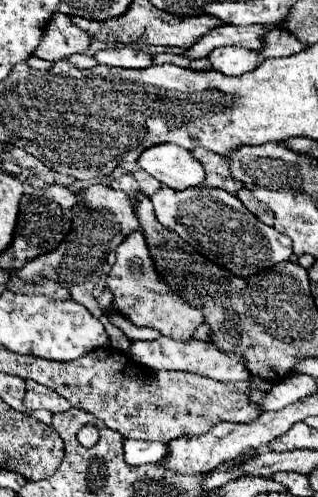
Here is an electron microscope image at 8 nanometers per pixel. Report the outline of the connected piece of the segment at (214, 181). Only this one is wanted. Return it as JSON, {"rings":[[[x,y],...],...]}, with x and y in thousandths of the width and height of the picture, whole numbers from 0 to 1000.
{"rings":[[[619,296],[607,304],[607,312],[632,324],[632,332],[645,336],[651,344],[651,356],[645,356],[645,372],[651,376],[695,376],[720,388],[745,388],[764,372],[752,364],[739,364],[720,348],[720,320],[714,316],[695,316],[682,308],[664,308],[638,296]]]}

